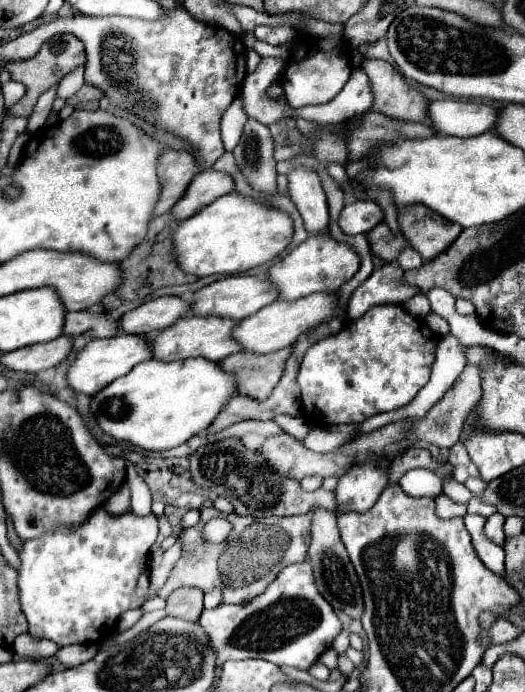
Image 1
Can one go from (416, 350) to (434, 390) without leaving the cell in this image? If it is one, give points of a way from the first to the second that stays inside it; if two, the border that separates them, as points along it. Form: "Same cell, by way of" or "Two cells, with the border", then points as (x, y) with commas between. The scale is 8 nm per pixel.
Two cells, with the border (362, 423), (372, 416), (399, 410), (416, 398), (418, 392), (426, 386), (431, 378), (431, 367), (436, 359), (436, 347), (440, 337)

